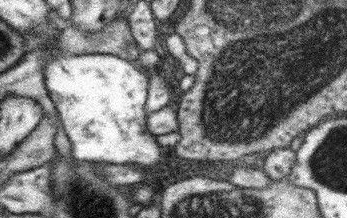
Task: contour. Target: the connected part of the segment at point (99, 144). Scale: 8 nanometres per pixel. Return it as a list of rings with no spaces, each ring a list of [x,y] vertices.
[[[47,29],[44,33],[36,30],[21,34],[29,50],[46,48],[48,54],[42,68],[45,86],[55,105],[58,118],[69,138],[69,156],[76,161],[101,162],[107,165],[139,166],[149,172],[161,162],[161,150],[157,137],[147,130],[145,103],[148,97],[147,72],[134,62],[114,54],[54,54],[54,37],[60,34],[59,29]]]

